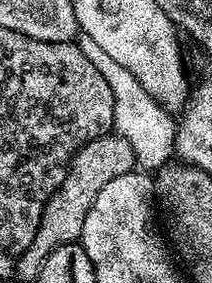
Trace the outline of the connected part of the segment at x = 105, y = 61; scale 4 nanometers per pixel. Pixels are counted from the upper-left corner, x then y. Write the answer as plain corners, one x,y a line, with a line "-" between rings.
81,34
76,37
75,43
83,50
83,54
87,54
87,58
91,58
99,74
103,74
103,78
107,78
111,86
111,94
115,98
113,126
115,132
131,144
136,167
141,170
156,170
170,163
174,155
173,143
177,133
177,120
174,113
161,107
159,101
143,90
139,79
135,78
126,67
119,66
94,39

